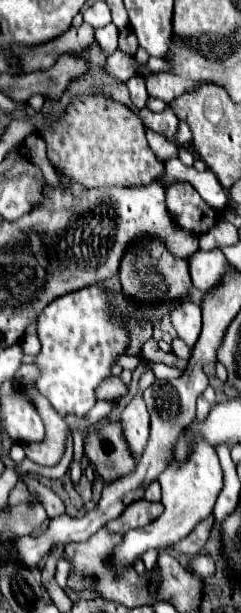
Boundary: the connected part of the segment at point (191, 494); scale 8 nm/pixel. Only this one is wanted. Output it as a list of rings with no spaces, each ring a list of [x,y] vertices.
[[[194,436],[192,450],[186,456],[186,460],[172,462],[158,476],[158,482],[162,486],[164,512],[152,524],[148,524],[144,528],[130,530],[128,534],[124,534],[122,542],[118,544],[118,548],[114,552],[114,558],[110,560],[114,570],[122,570],[126,566],[132,566],[134,560],[140,558],[146,550],[170,548],[176,542],[180,542],[182,538],[186,538],[212,512],[214,502],[216,502],[216,498],[222,490],[222,484],[224,484],[224,472],[222,472],[222,466],[218,462],[218,456],[212,450],[212,446],[202,436]]]

